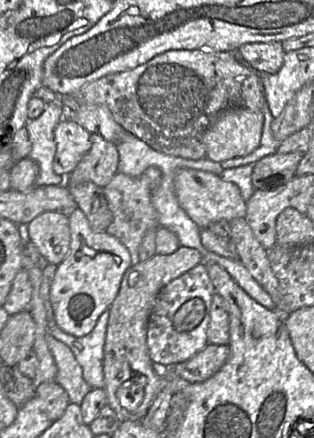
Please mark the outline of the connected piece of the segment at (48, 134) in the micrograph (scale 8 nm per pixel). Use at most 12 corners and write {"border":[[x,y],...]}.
{"border":[[59,101],[26,124],[36,186],[65,184],[53,170],[54,130],[66,116]]}

